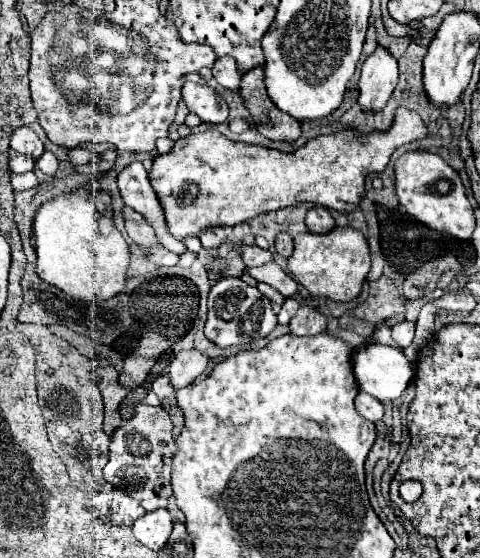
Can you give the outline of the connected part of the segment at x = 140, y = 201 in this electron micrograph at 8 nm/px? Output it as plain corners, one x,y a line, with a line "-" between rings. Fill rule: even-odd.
132,162
118,174
118,190
124,204
132,206
134,210
140,210
150,220
150,224
158,228
158,240
162,240
162,244
168,250
176,254
186,252
186,246
182,242
174,240
172,236
166,236
166,226
162,224
162,212
158,212
158,202
154,200
154,190
150,188
148,172
144,170
142,162

